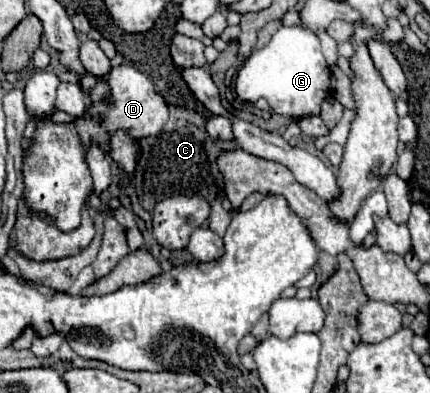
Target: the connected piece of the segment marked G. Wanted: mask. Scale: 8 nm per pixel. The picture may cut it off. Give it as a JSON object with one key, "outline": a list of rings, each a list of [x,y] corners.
{"outline":[[[281,26],[265,48],[255,50],[245,60],[237,74],[235,88],[239,100],[255,104],[259,98],[265,98],[281,116],[295,120],[319,116],[321,104],[331,90],[331,72],[329,66],[325,66],[319,38],[301,26]]]}

